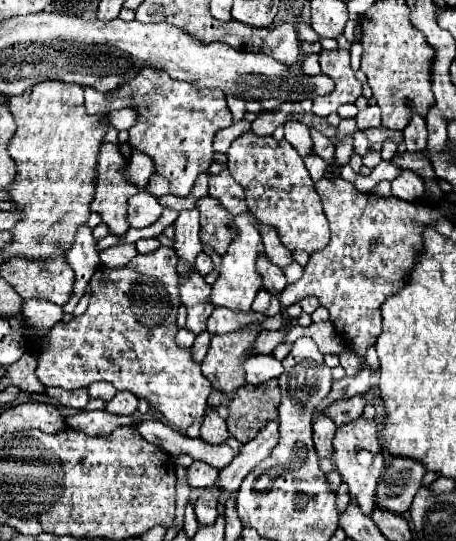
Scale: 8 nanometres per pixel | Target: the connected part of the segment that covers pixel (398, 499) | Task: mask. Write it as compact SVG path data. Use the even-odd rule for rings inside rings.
M392 459L382 473L376 489L376 507L390 513L406 513L420 489L426 467L410 459Z

